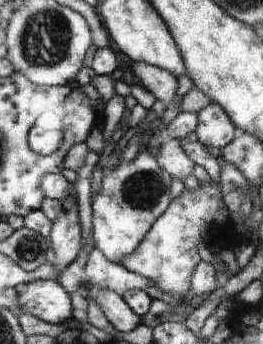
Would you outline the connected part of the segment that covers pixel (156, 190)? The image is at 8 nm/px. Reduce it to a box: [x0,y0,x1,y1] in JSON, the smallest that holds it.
[91,149,172,263]

